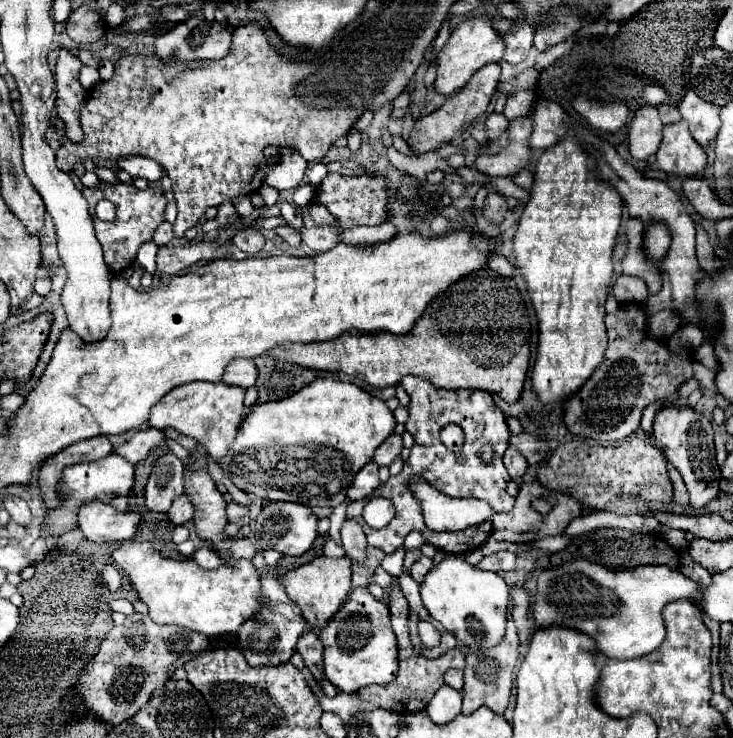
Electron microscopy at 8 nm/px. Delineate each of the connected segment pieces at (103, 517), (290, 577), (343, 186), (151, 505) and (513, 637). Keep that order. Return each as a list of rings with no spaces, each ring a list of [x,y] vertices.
[[[91,501],[79,510],[79,528],[91,542],[133,540],[139,522],[139,512],[119,512],[110,503]]]
[[[319,556],[313,562],[291,570],[283,578],[283,586],[287,596],[301,608],[301,614],[305,616],[307,624],[311,628],[317,628],[339,610],[339,606],[345,602],[345,598],[351,592],[351,560],[349,558],[327,558]]]
[[[329,172],[323,182],[317,186],[311,204],[325,206],[337,220],[341,228],[353,228],[353,226],[377,226],[389,220],[389,194],[385,190],[385,176],[343,176],[337,172]]]
[[[165,454],[153,464],[151,476],[145,486],[145,506],[153,512],[167,512],[177,496],[183,494],[183,462],[175,454]]]
[[[507,620],[505,626],[505,636],[493,650],[479,650],[471,652],[467,656],[467,666],[465,666],[465,686],[463,686],[463,710],[475,712],[481,706],[487,706],[495,714],[503,714],[509,704],[511,696],[513,672],[517,664],[517,648],[519,648],[519,638],[517,638],[517,628],[513,620]]]

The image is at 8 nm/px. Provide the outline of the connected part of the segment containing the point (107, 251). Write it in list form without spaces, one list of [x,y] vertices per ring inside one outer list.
[[[99,182],[97,188],[81,188],[81,194],[85,196],[85,200],[89,202],[89,212],[93,214],[95,210],[95,204],[97,200],[101,198],[107,198],[115,204],[117,208],[117,214],[115,214],[115,220],[111,222],[101,222],[97,216],[93,216],[93,224],[95,224],[95,234],[97,234],[97,240],[101,242],[103,246],[103,256],[105,256],[105,262],[107,266],[111,268],[111,272],[119,274],[123,272],[125,268],[129,268],[133,262],[135,262],[135,256],[137,256],[137,250],[143,242],[149,242],[153,232],[157,230],[157,226],[165,220],[163,218],[163,210],[167,206],[167,200],[165,200],[165,194],[161,188],[153,190],[153,188],[145,188],[145,190],[137,190],[133,184],[123,184],[123,182],[115,182],[115,184],[109,184],[109,182]]]

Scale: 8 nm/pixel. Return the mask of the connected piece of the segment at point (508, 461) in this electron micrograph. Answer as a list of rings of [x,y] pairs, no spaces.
[[[513,446],[507,448],[507,452],[503,456],[503,462],[505,462],[505,468],[507,468],[507,472],[509,472],[511,478],[523,476],[527,472],[527,466],[529,466],[527,460],[521,456],[521,452],[517,448],[513,448]]]

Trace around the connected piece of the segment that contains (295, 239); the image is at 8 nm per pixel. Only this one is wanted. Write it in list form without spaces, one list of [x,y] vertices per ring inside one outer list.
[[[277,226],[275,234],[281,236],[289,246],[299,246],[301,244],[301,236],[293,228],[289,228],[289,226]]]

